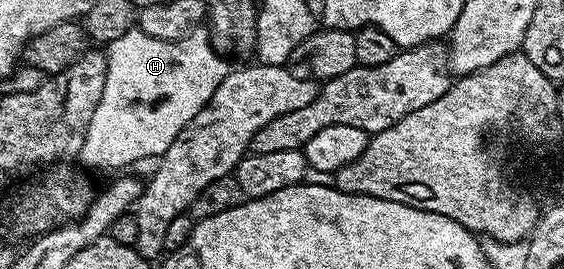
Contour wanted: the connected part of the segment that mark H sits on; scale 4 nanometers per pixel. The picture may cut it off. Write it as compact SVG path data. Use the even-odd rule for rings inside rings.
M133 27L129 31L125 31L125 35L121 35L121 39L113 39L110 45L106 46L105 52L107 55L105 91L101 91L101 103L97 103L97 111L93 111L93 120L89 123L89 131L85 135L83 150L78 155L78 160L84 161L91 169L119 169L115 171L123 171L126 170L123 169L126 165L135 165L138 161L145 160L146 157L152 157L152 159L162 157L165 151L169 151L173 139L177 139L177 135L181 135L183 128L199 114L201 107L205 107L205 103L209 103L213 91L217 91L217 87L226 79L229 72L228 62L216 53L215 48L211 45L208 30L203 27L194 29L192 33L185 35L185 39L177 39L176 41L153 39L153 35L145 35L145 31Z

